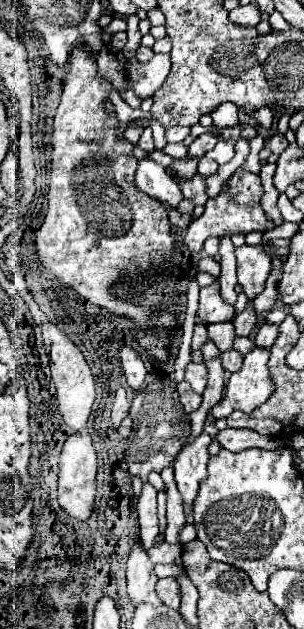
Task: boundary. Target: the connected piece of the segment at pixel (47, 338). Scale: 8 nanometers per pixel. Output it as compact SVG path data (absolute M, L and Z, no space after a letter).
M33 301L33 305L29 307L31 315L35 319L35 323L39 323L41 327L43 343L47 347L49 359L51 359L51 377L55 381L57 387L57 401L59 401L59 411L65 419L65 423L75 431L81 433L85 429L85 423L89 419L91 413L91 405L95 401L95 383L93 383L93 375L89 365L85 363L81 351L41 313L41 309L37 307L37 303Z

